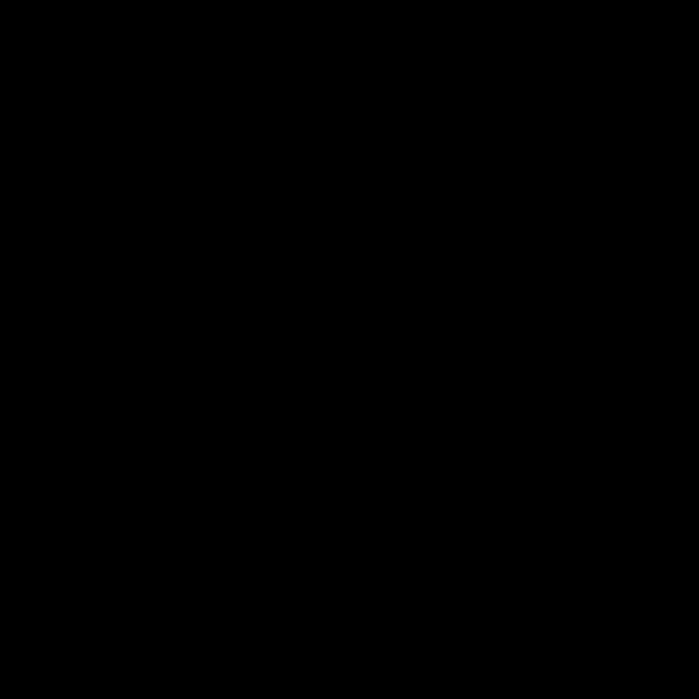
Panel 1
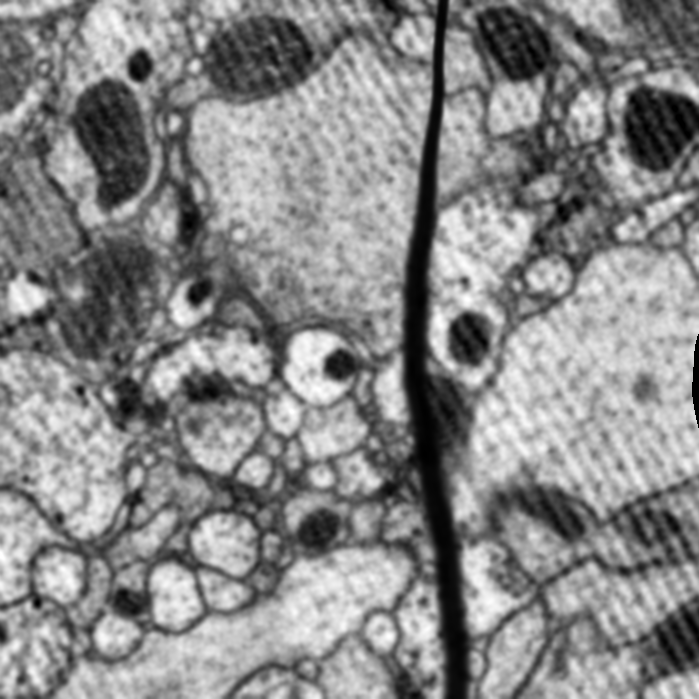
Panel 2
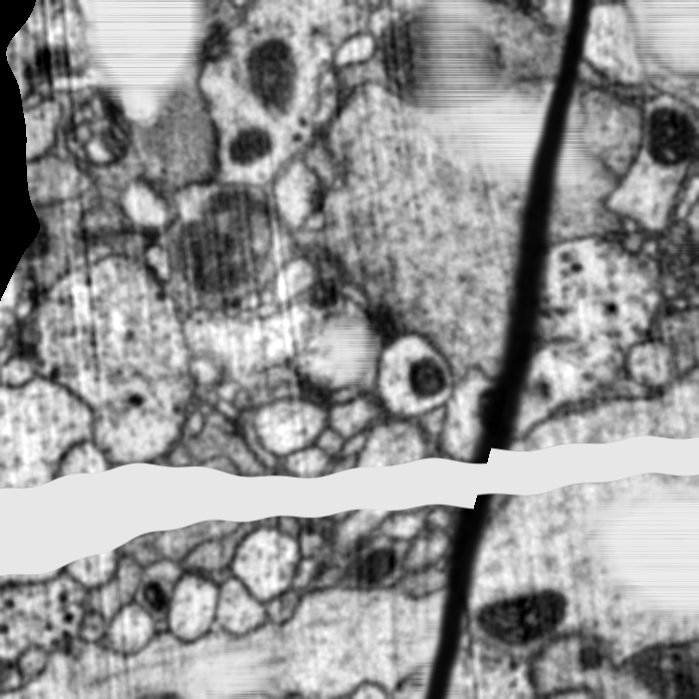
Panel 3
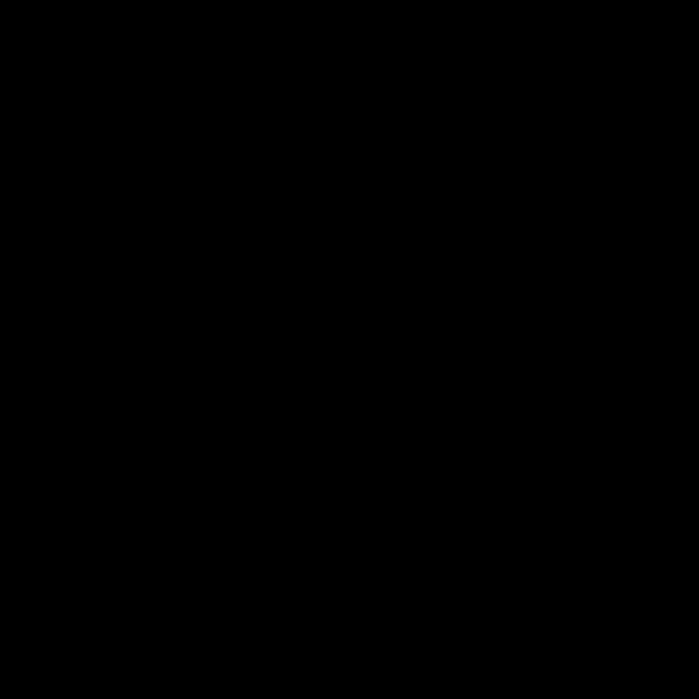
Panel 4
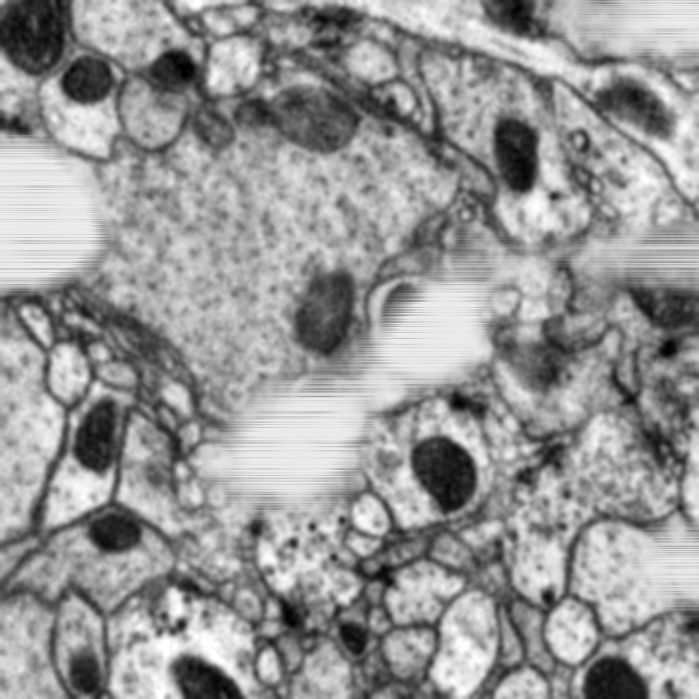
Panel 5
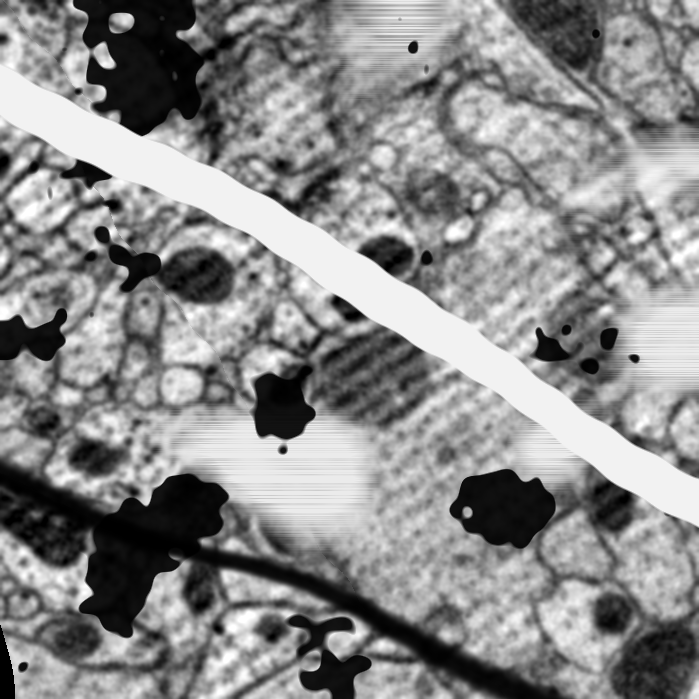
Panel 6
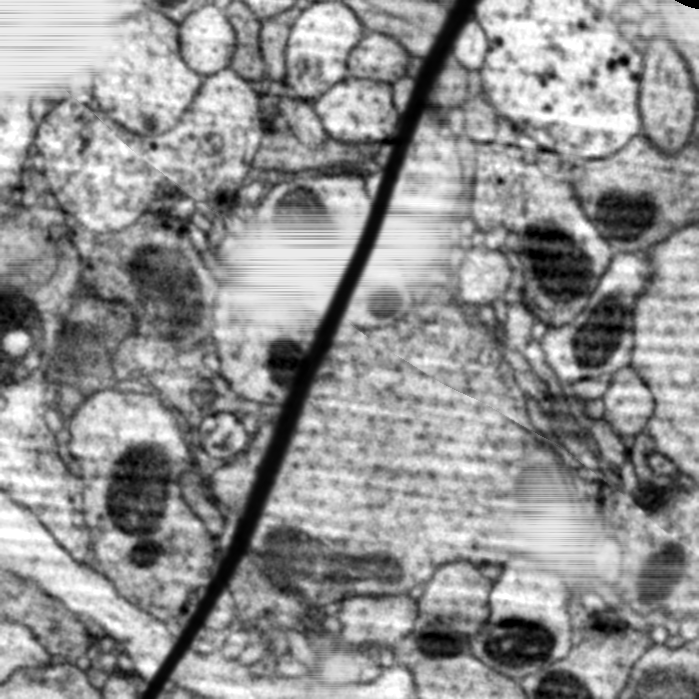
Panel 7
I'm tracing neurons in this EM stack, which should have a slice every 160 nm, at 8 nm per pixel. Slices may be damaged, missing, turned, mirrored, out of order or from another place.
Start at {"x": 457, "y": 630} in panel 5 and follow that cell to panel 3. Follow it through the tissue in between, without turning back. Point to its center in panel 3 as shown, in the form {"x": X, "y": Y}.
{"x": 193, "y": 613}

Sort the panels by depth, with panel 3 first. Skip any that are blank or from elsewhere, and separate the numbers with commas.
3, 2, 7, 5, 6

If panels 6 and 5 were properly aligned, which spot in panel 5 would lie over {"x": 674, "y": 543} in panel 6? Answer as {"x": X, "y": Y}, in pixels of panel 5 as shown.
{"x": 147, "y": 9}

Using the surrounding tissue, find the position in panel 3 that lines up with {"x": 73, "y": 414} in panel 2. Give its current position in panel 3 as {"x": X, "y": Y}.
{"x": 158, "y": 339}

